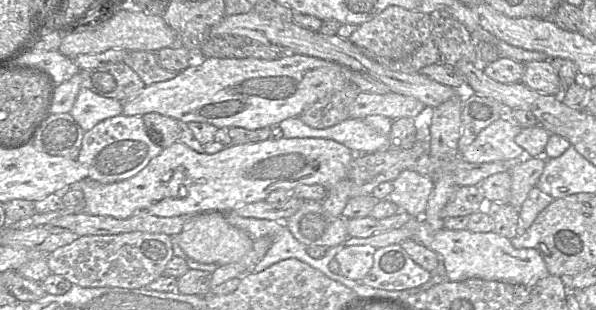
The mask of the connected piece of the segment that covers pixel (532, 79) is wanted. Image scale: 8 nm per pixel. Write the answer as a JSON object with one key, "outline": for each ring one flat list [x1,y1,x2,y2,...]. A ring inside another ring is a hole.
{"outline":[[551,59,526,62,521,82,543,94,561,98,562,83,551,64]]}

